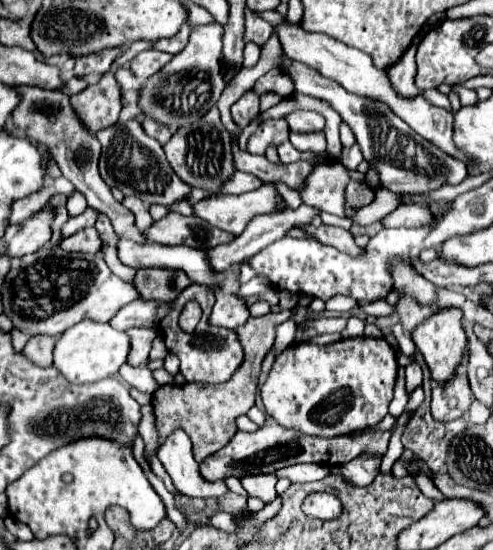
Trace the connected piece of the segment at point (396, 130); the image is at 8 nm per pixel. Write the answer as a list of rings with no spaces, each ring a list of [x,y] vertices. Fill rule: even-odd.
[[[286,58],[286,66],[288,66],[288,74],[294,78],[296,92],[310,94],[314,98],[330,102],[330,106],[350,126],[350,130],[354,132],[356,142],[362,150],[364,160],[370,164],[370,168],[374,168],[378,172],[382,188],[388,188],[390,192],[396,192],[396,194],[400,194],[400,192],[404,192],[404,194],[420,192],[422,194],[422,192],[428,192],[430,182],[432,182],[432,186],[460,184],[460,160],[442,152],[438,146],[434,146],[426,138],[418,136],[406,122],[402,122],[394,112],[390,112],[390,106],[386,106],[378,100],[366,98],[366,96],[356,96],[356,94],[348,92],[344,86],[340,86],[336,80],[324,78],[314,68],[308,68],[306,64],[298,64],[298,62]],[[412,138],[420,146],[420,152],[416,154],[414,160],[412,160]],[[396,186],[406,186],[412,190],[396,190]]]

